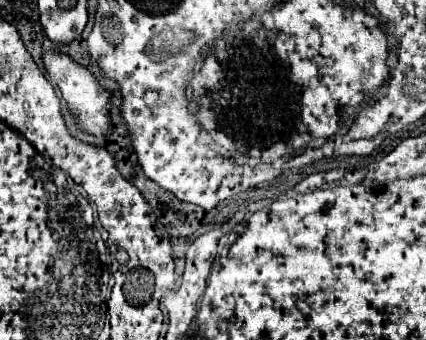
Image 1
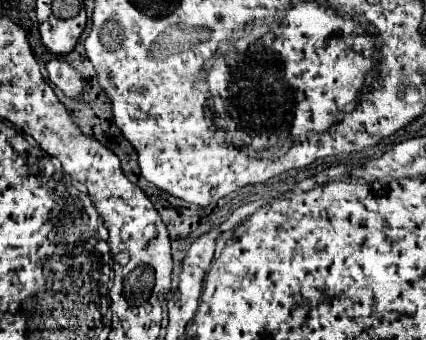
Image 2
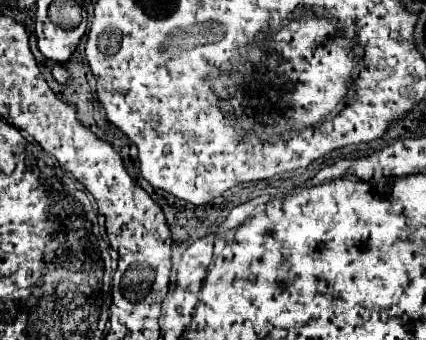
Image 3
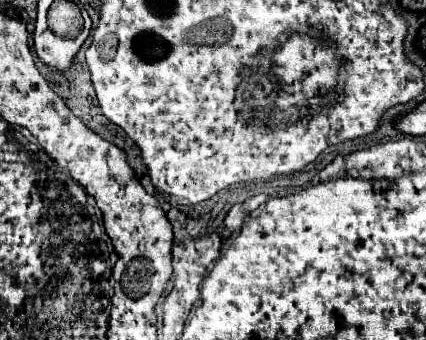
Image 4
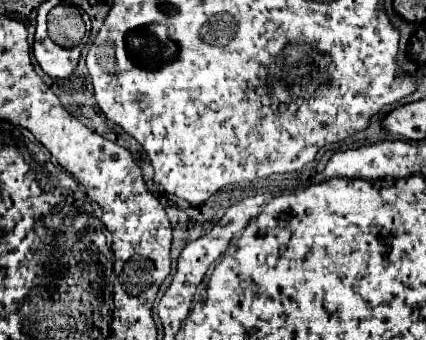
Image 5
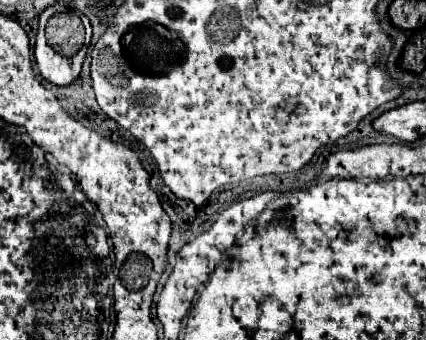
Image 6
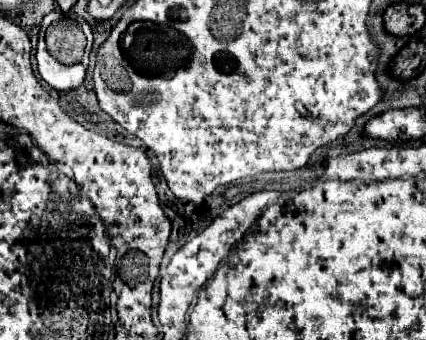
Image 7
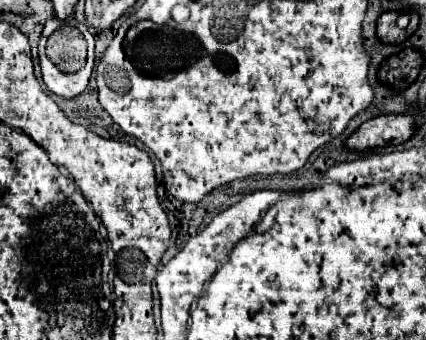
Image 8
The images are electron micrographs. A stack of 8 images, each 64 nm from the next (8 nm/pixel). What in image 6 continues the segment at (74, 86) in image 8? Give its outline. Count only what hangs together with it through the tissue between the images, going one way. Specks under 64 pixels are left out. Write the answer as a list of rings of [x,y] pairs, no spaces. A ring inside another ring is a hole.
[[[40,14],[40,24],[38,24],[38,38],[36,38],[36,48],[34,48],[34,56],[36,56],[36,64],[40,68],[40,74],[54,86],[68,86],[72,84],[82,70],[82,62],[86,56],[86,48],[82,48],[76,56],[72,58],[64,58],[60,54],[56,54],[44,38],[44,16]]]

